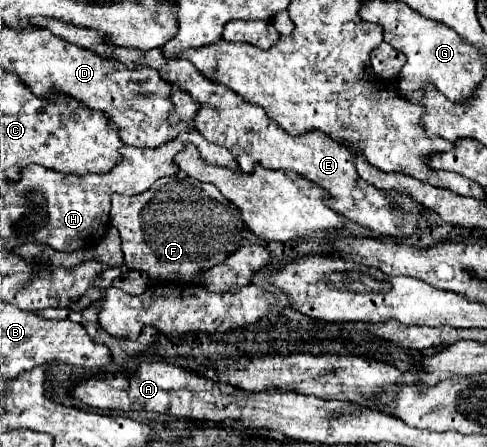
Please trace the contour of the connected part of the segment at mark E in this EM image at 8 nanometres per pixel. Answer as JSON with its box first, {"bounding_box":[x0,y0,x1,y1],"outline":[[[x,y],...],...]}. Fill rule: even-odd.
{"bounding_box":[30,17,428,237],"outline":[[[34,17],[30,21],[70,43],[76,43],[84,49],[94,51],[100,57],[106,57],[106,59],[114,57],[116,61],[124,63],[128,69],[134,69],[134,67],[156,69],[164,81],[174,83],[180,91],[188,93],[192,99],[196,99],[200,103],[200,109],[194,117],[196,129],[200,125],[200,135],[204,135],[204,139],[210,139],[212,143],[216,141],[218,145],[226,147],[234,155],[234,159],[238,161],[238,165],[244,173],[250,173],[254,169],[254,165],[258,165],[258,163],[266,169],[282,169],[282,171],[290,169],[290,171],[298,173],[300,177],[322,187],[328,193],[328,207],[334,207],[334,211],[342,213],[350,221],[358,221],[360,225],[364,225],[366,229],[370,229],[378,235],[390,235],[390,237],[412,235],[418,231],[416,225],[428,217],[428,209],[422,209],[420,203],[416,203],[414,199],[408,199],[408,195],[400,195],[398,191],[388,191],[388,193],[376,191],[376,187],[364,183],[356,173],[352,153],[344,145],[334,143],[332,139],[328,139],[328,135],[324,135],[320,131],[308,131],[298,137],[286,135],[282,127],[270,123],[270,119],[266,117],[262,107],[244,103],[232,91],[226,91],[226,87],[210,83],[186,59],[166,59],[160,49],[140,51],[140,49],[128,49],[128,47],[114,47],[114,45],[106,43],[106,37],[102,33],[98,33],[94,29],[74,27],[60,19]]]}

